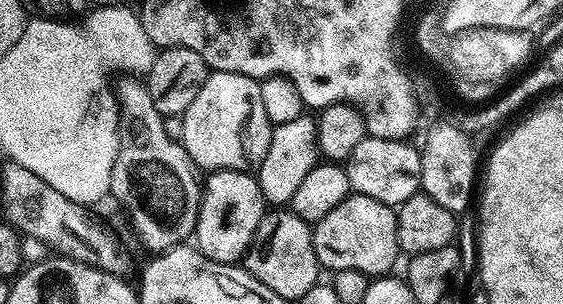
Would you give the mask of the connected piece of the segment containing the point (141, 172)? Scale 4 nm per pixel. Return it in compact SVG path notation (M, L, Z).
M133 76L122 79L115 86L121 116L121 143L115 156L115 168L111 168L109 194L125 209L142 244L153 250L149 252L160 252L194 237L203 178L185 147L164 131L163 116L151 100L148 85Z

